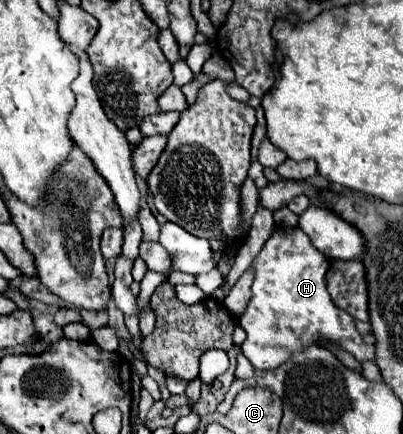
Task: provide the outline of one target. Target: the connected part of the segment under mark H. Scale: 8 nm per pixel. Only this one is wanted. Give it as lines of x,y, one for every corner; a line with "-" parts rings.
299,227
275,229
251,267
255,281
251,285
249,305
241,315
241,327
247,333
241,349
255,369
277,369
289,361
293,353
321,345
321,341
341,347
359,363
375,361
375,347
361,339
355,319
339,309
327,293
329,259
311,245
307,233

